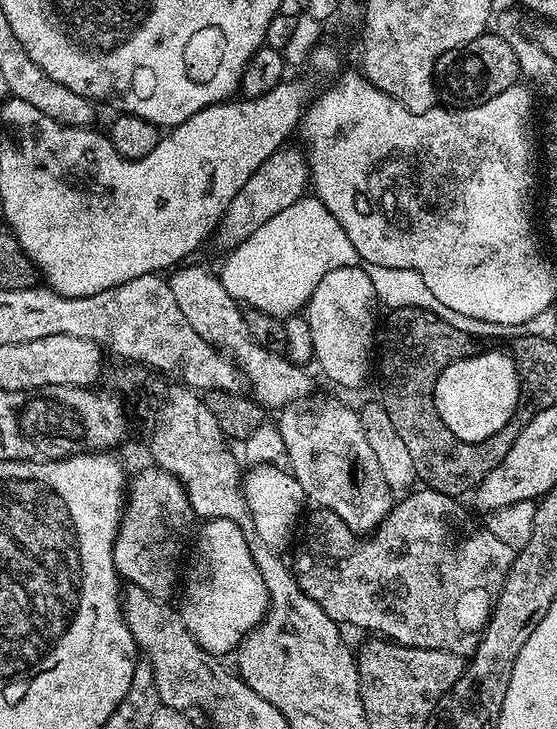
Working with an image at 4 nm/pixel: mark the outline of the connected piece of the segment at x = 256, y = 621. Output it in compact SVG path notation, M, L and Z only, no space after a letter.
M212 519L202 524L197 531L190 552L190 568L186 570L182 592L184 588L184 602L180 605L180 613L183 622L191 636L208 653L215 656L228 655L235 651L237 645L264 620L268 612L269 592L266 584L262 581L261 572L253 560L250 542L247 535L229 519Z

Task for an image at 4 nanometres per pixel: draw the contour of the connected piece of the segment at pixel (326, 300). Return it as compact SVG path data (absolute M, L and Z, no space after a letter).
M342 266L338 270L330 270L322 278L322 282L318 282L318 286L314 290L314 294L308 299L306 305L306 323L310 326L310 338L312 339L312 354L315 363L320 363L320 368L337 384L340 388L360 388L368 380L368 371L373 371L374 360L372 364L372 343L376 340L376 308L378 309L378 301L376 291L374 290L374 282L370 282L370 274L367 267L364 266Z

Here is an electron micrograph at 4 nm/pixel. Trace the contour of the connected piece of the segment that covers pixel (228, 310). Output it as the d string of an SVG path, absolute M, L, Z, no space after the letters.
M188 262L177 267L167 277L170 294L174 294L174 302L178 302L178 310L182 310L182 318L194 326L206 342L210 342L223 352L237 368L243 379L252 389L251 395L265 409L283 410L297 402L304 402L312 392L312 380L304 373L301 365L289 360L287 355L279 356L254 342L246 330L244 313L241 305L230 294L226 294L226 286L222 286L219 275L215 271L207 272L200 264Z

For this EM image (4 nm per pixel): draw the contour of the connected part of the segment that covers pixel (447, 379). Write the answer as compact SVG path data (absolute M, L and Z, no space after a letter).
M507 351L480 352L477 356L461 355L459 360L440 371L438 382L434 386L436 415L442 418L442 422L446 422L448 429L459 440L471 444L504 432L520 399L520 375L516 369L516 361Z

